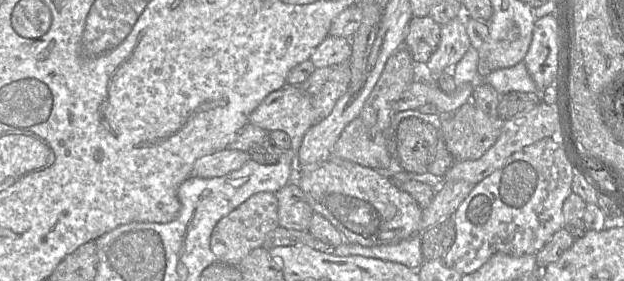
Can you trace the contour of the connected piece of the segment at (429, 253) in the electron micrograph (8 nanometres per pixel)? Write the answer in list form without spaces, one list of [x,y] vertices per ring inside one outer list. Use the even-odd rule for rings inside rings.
[[[453,215],[423,231],[420,235],[424,261],[442,259],[455,240],[455,231]]]

